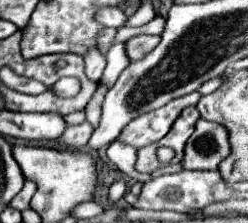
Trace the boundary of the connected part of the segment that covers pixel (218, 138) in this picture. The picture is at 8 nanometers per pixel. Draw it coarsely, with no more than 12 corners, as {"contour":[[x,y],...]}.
{"contour":[[198,120],[182,158],[186,170],[214,170],[230,154],[228,130]]}

